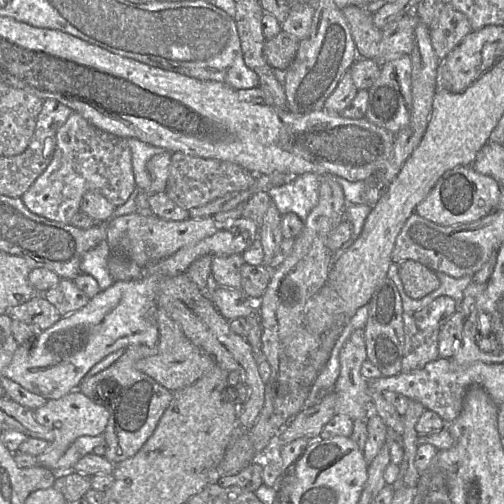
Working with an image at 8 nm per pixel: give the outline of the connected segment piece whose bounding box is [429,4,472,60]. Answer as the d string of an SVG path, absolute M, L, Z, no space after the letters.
M447 4L429 28L432 46L443 60L469 34L472 28L467 17Z

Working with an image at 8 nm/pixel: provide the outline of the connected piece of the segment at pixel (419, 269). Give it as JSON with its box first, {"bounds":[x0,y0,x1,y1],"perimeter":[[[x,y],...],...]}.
{"bounds":[398,260,440,299],"perimeter":[[[414,260],[400,262],[398,273],[406,294],[413,299],[425,297],[440,285],[435,271]]]}

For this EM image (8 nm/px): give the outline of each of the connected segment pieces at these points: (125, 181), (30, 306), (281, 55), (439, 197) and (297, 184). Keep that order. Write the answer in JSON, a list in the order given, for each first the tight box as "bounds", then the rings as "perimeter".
[{"bounds":[21,112,135,224],"perimeter":[[[72,112],[56,133],[56,148],[51,162],[21,198],[32,213],[50,221],[69,224],[80,211],[82,197],[87,191],[99,192],[118,207],[135,190],[132,155],[127,139],[100,130]]]},{"bounds":[8,295,62,330],"perimeter":[[[43,295],[10,308],[8,314],[11,319],[37,325],[41,330],[50,328],[62,318],[55,306]]]},{"bounds":[263,31,300,70],"perimeter":[[[281,31],[265,41],[263,54],[273,69],[287,70],[294,61],[300,40]]]},{"bounds":[414,166,501,226],"perimeter":[[[457,166],[439,178],[414,212],[442,226],[470,223],[493,212],[497,208],[500,193],[501,185],[494,178],[478,173],[472,166]]]},{"bounds":[268,173,321,222],"perimeter":[[[304,173],[282,185],[271,187],[268,194],[281,215],[293,212],[304,222],[317,205],[321,176]]]}]

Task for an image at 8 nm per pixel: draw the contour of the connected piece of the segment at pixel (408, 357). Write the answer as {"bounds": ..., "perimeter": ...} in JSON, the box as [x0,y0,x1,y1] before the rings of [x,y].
{"bounds":[401,312,440,372],"perimeter":[[[403,312],[405,345],[401,372],[423,368],[439,358],[438,334],[440,329],[420,330],[415,323],[414,313]]]}

